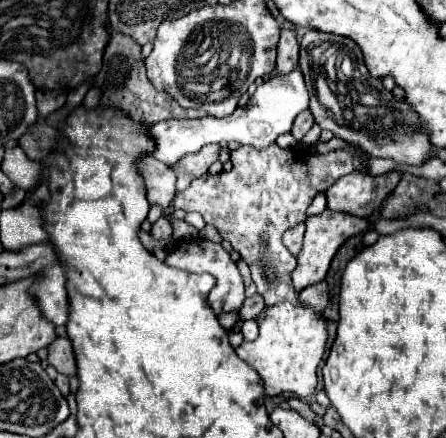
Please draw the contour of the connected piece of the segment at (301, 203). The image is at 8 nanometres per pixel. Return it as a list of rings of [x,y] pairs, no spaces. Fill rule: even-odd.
[[[277,143],[271,147],[259,151],[255,147],[239,147],[231,151],[231,171],[221,171],[217,175],[203,175],[195,179],[185,191],[179,191],[173,199],[175,209],[183,209],[185,213],[201,213],[207,225],[213,225],[225,241],[233,245],[233,249],[239,251],[241,259],[249,265],[253,283],[257,285],[257,293],[263,297],[265,305],[271,307],[279,301],[289,301],[297,303],[297,293],[293,291],[291,285],[291,271],[295,269],[297,261],[295,255],[287,251],[287,247],[281,243],[281,235],[289,229],[295,227],[297,223],[305,221],[305,211],[315,199],[317,193],[323,193],[327,187],[331,187],[339,177],[349,175],[353,171],[363,171],[369,173],[367,159],[369,155],[361,151],[357,145],[349,145],[347,149],[335,149],[329,153],[297,153],[299,149],[281,149]]]

